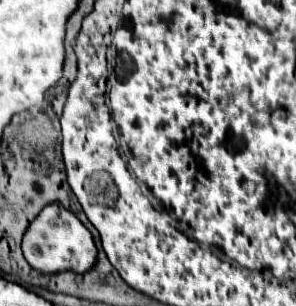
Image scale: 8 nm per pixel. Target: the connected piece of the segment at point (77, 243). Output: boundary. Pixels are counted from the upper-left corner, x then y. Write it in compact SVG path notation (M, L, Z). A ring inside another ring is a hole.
M58 202L48 204L36 216L36 220L28 226L24 240L22 240L22 250L24 250L24 258L28 260L28 264L44 274L64 272L64 270L78 272L78 274L88 272L96 264L96 258L98 258L98 248L94 244L90 230Z

